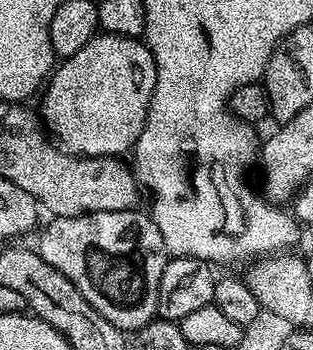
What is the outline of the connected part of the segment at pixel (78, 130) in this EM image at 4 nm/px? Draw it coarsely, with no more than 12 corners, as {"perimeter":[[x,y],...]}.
{"perimeter":[[99,34],[53,69],[40,119],[75,156],[118,158],[155,82],[141,39]]}

